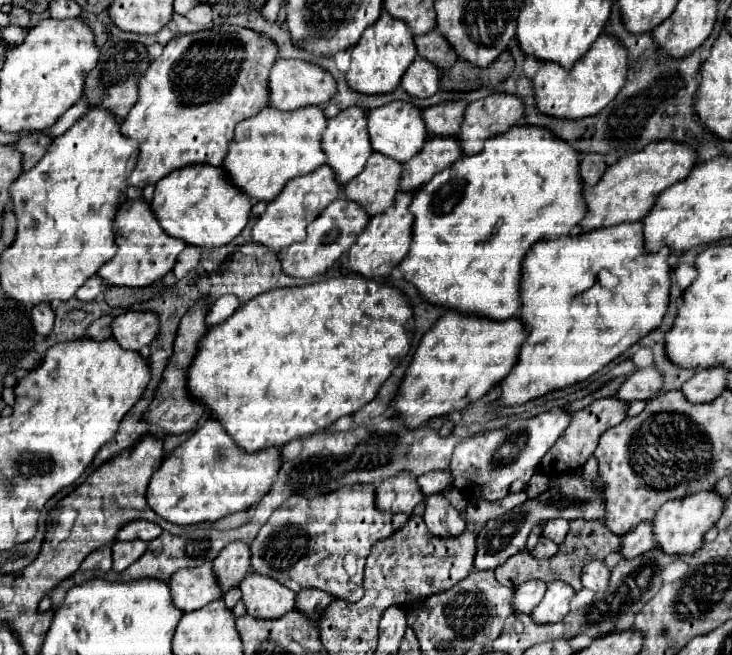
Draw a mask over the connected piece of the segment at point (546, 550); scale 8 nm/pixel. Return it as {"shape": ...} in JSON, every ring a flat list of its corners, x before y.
{"shape":[[540,536,540,540,538,540,538,546,532,550,532,554,536,556,536,558,548,558,548,556,552,556,552,554,556,554,558,552,558,544,542,544,542,536]]}

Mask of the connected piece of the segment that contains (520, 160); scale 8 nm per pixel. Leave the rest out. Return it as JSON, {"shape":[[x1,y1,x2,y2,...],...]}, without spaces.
{"shape":[[510,126,506,132,488,138,482,152,462,156,416,192,410,204,410,212,416,216,412,248,398,268,432,304,498,320,514,316,522,306,520,288,526,252,542,238,574,232,586,214,584,182,578,172,580,156,570,142,544,126]]}

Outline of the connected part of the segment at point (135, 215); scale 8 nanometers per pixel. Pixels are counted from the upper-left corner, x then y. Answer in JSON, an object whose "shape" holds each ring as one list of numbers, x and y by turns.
{"shape":[[144,198,122,202,116,214,114,230,120,246,118,254,98,270,98,276,102,276,108,284,116,286,148,286,156,282,174,268,180,252,186,246,186,242,168,236,162,226,158,226,158,218,154,216,150,202,146,202]]}

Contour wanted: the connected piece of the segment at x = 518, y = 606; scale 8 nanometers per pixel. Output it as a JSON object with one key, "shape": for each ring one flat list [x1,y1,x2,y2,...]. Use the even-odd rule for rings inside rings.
{"shape":[[528,580,514,592,514,610,520,612,532,612,546,594,546,582,542,580]]}

